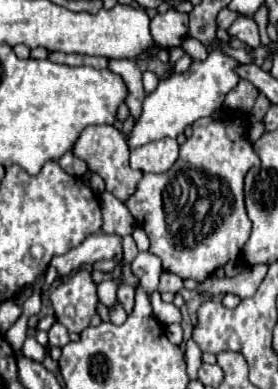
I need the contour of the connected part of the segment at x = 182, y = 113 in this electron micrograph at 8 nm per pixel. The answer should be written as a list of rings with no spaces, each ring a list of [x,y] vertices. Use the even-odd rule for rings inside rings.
[[[213,50],[209,52],[205,62],[193,62],[187,72],[171,74],[169,78],[161,80],[157,90],[147,94],[143,100],[141,116],[135,120],[135,126],[127,136],[129,148],[133,150],[147,142],[167,138],[167,136],[177,138],[195,120],[203,116],[211,116],[215,110],[219,110],[225,100],[225,94],[231,88],[235,88],[239,82],[239,76],[235,74],[237,64],[239,64],[237,60],[225,56],[221,50]]]

